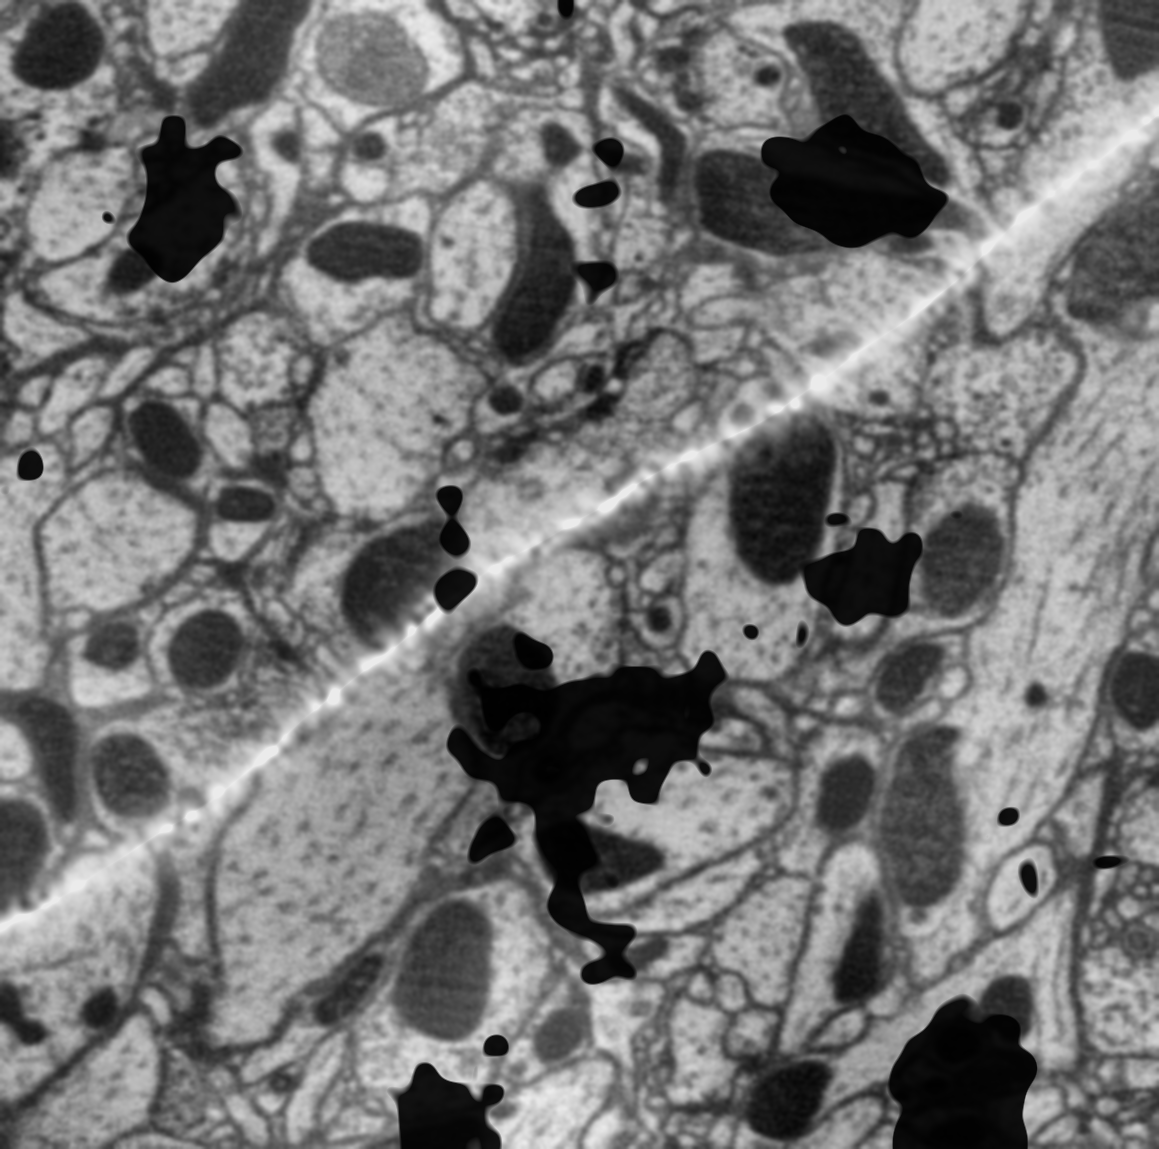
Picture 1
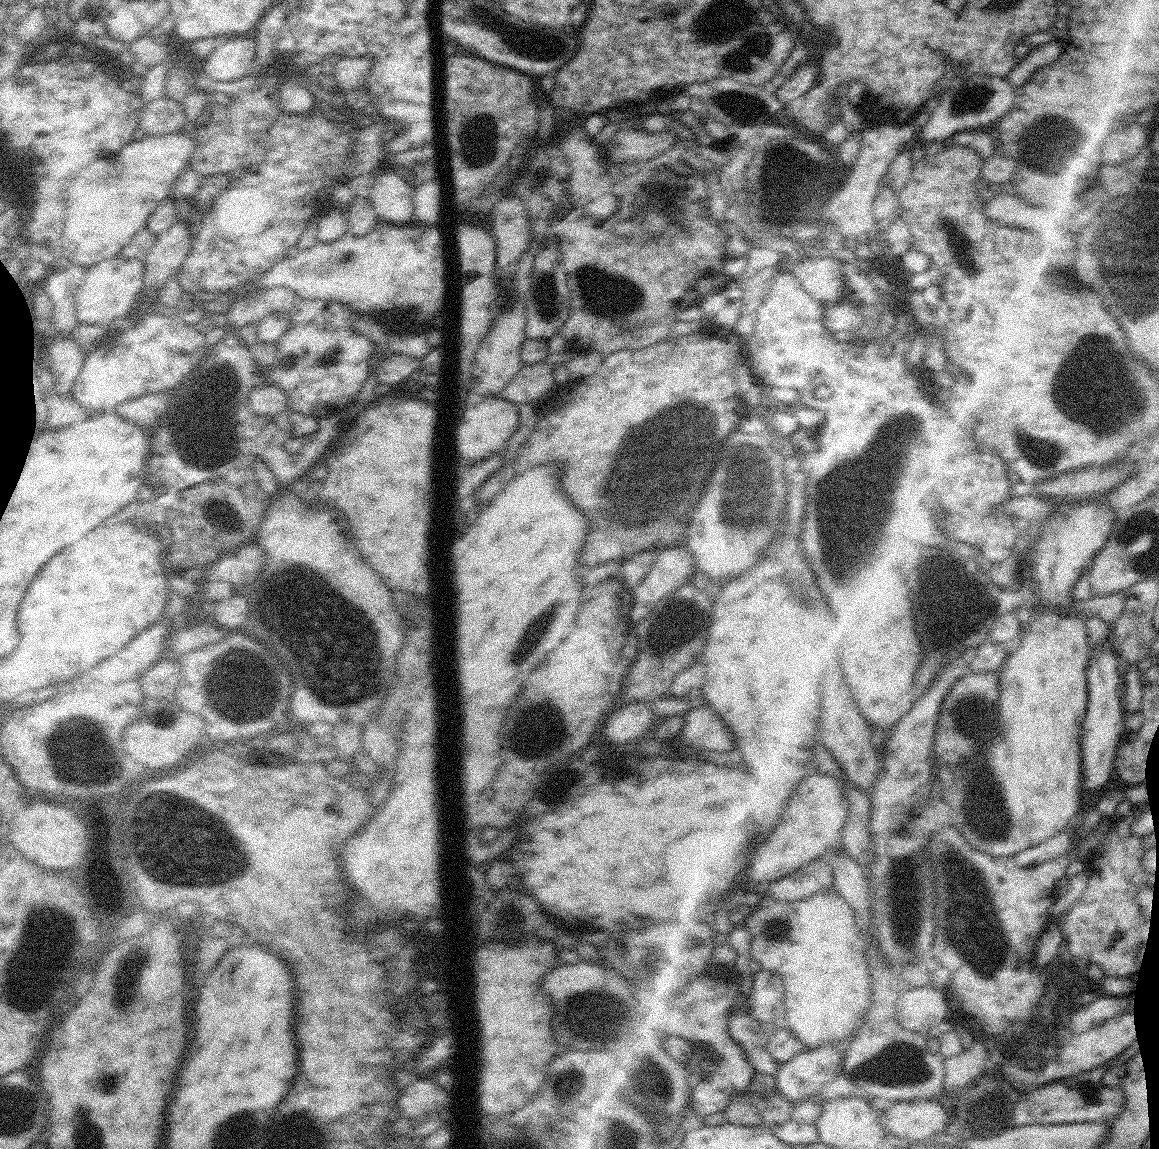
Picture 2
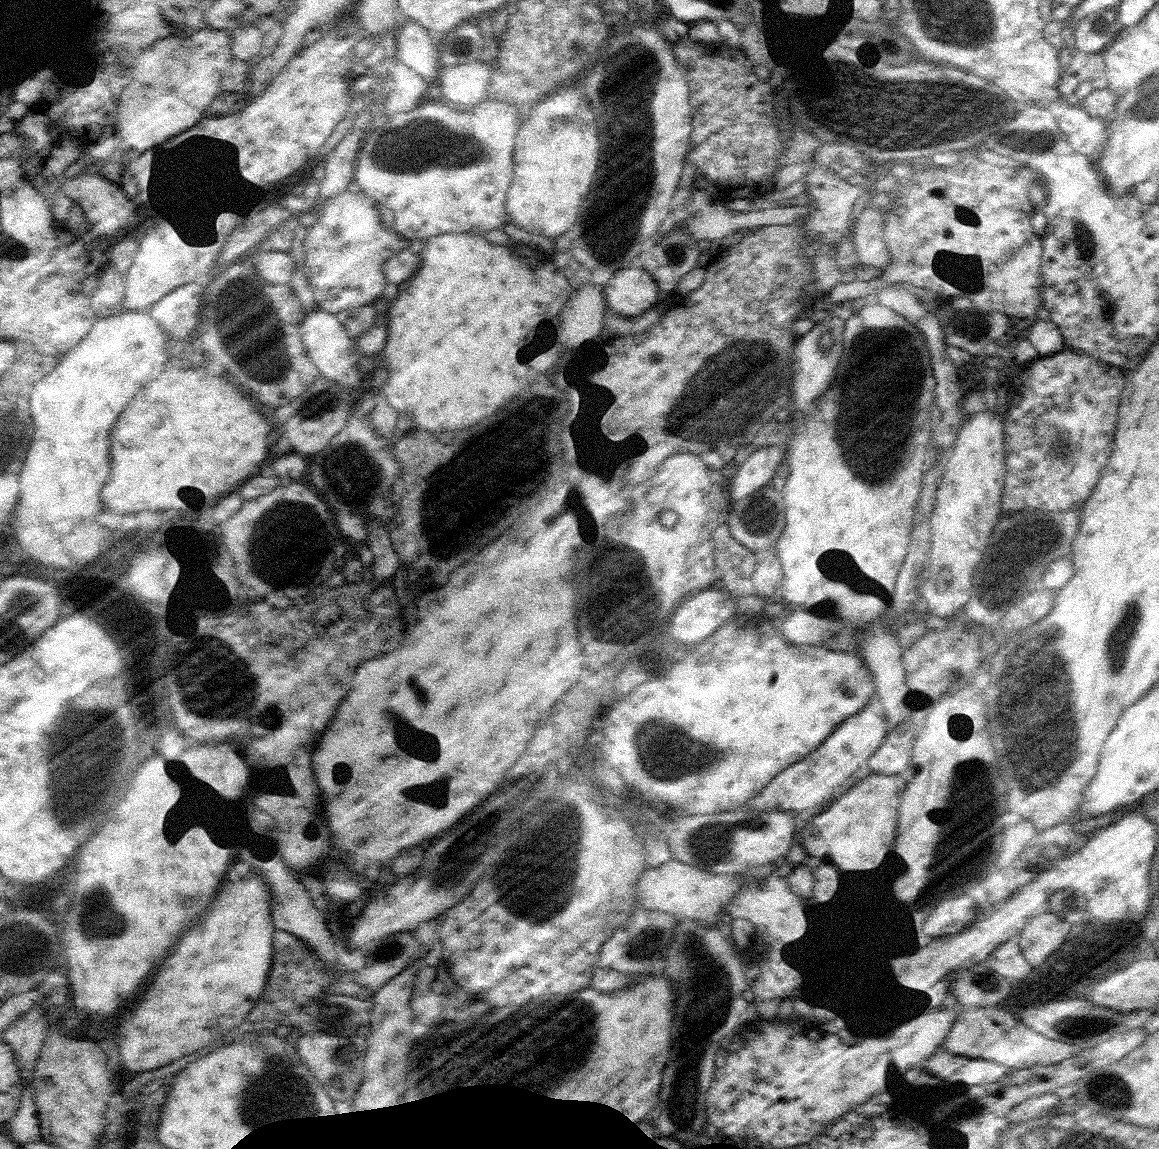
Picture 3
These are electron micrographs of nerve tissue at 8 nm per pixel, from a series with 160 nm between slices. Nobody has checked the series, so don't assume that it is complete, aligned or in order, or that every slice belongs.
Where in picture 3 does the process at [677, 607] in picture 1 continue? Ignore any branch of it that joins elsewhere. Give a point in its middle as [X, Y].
[755, 523]

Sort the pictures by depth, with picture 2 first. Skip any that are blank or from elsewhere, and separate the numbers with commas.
2, 3, 1

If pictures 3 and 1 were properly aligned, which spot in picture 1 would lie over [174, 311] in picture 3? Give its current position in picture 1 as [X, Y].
[88, 425]

